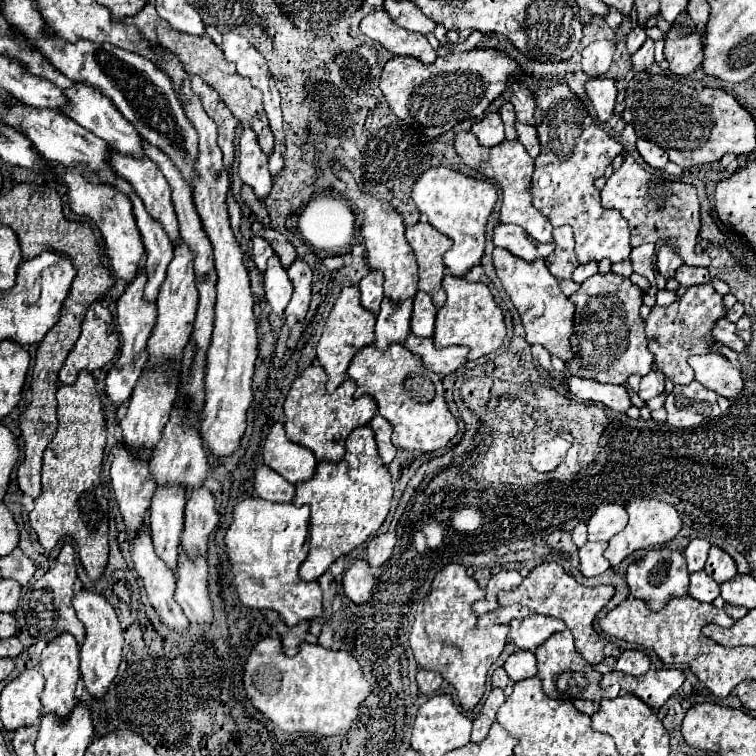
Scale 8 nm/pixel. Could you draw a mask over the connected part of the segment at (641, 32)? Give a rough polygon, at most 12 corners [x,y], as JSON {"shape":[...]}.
{"shape":[[639,23],[627,37],[629,53],[635,53],[647,39]]}

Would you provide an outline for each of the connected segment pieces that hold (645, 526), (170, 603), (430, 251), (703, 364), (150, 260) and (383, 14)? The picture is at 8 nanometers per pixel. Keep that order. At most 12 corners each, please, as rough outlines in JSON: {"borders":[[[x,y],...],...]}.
{"borders":[[[637,499],[605,557],[619,565],[637,549],[663,547],[681,529],[675,507]],[[149,531],[131,553],[149,603],[177,635],[189,629],[173,599],[175,575],[155,555]],[[429,223],[405,231],[419,263],[419,289],[445,305],[443,255],[451,239]],[[717,351],[695,355],[695,379],[725,399],[743,389],[741,371]],[[129,195],[145,245],[145,301],[167,277],[173,245],[143,201]],[[385,9],[367,15],[361,31],[393,55],[435,63],[423,33],[397,25]]]}

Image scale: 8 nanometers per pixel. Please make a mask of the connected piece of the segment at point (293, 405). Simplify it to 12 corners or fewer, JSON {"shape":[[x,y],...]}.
{"shape":[[307,367],[285,399],[287,437],[317,461],[337,463],[351,429],[375,431],[379,457],[395,459],[377,401],[345,379],[325,391]]}

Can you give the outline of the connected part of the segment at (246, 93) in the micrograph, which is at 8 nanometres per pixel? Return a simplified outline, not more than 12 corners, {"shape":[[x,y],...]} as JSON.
{"shape":[[147,3],[131,23],[179,55],[249,125],[265,155],[273,133],[259,89],[207,35],[179,33]]}

